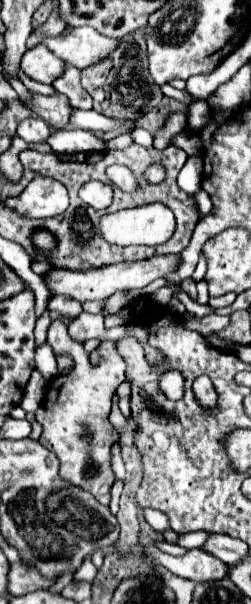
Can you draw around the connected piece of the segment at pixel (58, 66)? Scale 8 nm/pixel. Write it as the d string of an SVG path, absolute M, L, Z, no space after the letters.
M38 45L24 53L22 69L30 79L52 85L66 71L66 63L52 55L52 51L48 51L44 45Z

